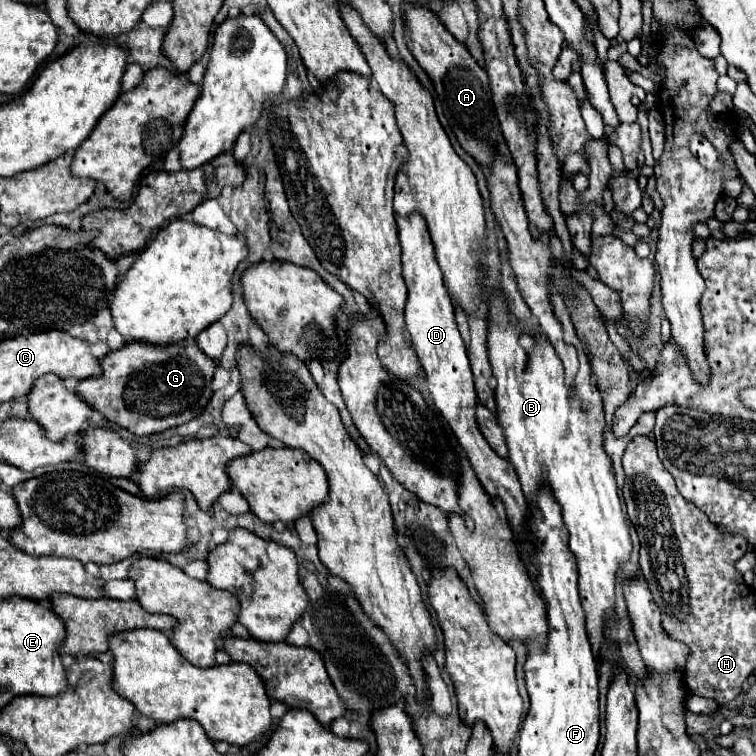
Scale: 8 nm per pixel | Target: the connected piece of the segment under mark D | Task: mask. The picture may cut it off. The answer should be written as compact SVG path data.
M395 213L399 241L401 241L401 265L403 265L403 279L409 289L409 299L405 305L405 323L407 331L411 335L411 343L417 351L417 357L421 361L421 369L425 373L427 389L433 397L433 405L443 413L449 429L457 437L459 445L467 453L471 467L481 481L483 489L489 495L497 495L507 511L509 525L513 533L517 533L521 539L527 539L527 501L521 491L517 473L513 465L499 457L493 449L489 449L487 441L483 439L477 423L475 423L475 405L477 395L473 387L473 375L465 351L465 343L459 335L453 305L449 299L449 293L443 283L443 273L439 269L439 263L435 261L435 247L431 245L431 237L427 237L427 221L415 213L415 217L399 217Z

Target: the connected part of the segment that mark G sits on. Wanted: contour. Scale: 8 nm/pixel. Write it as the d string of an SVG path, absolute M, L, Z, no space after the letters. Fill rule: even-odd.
M133 341L117 351L109 351L101 361L103 373L77 383L75 393L111 423L135 435L153 435L195 419L209 403L211 379L217 363L209 359L193 341L165 347Z

